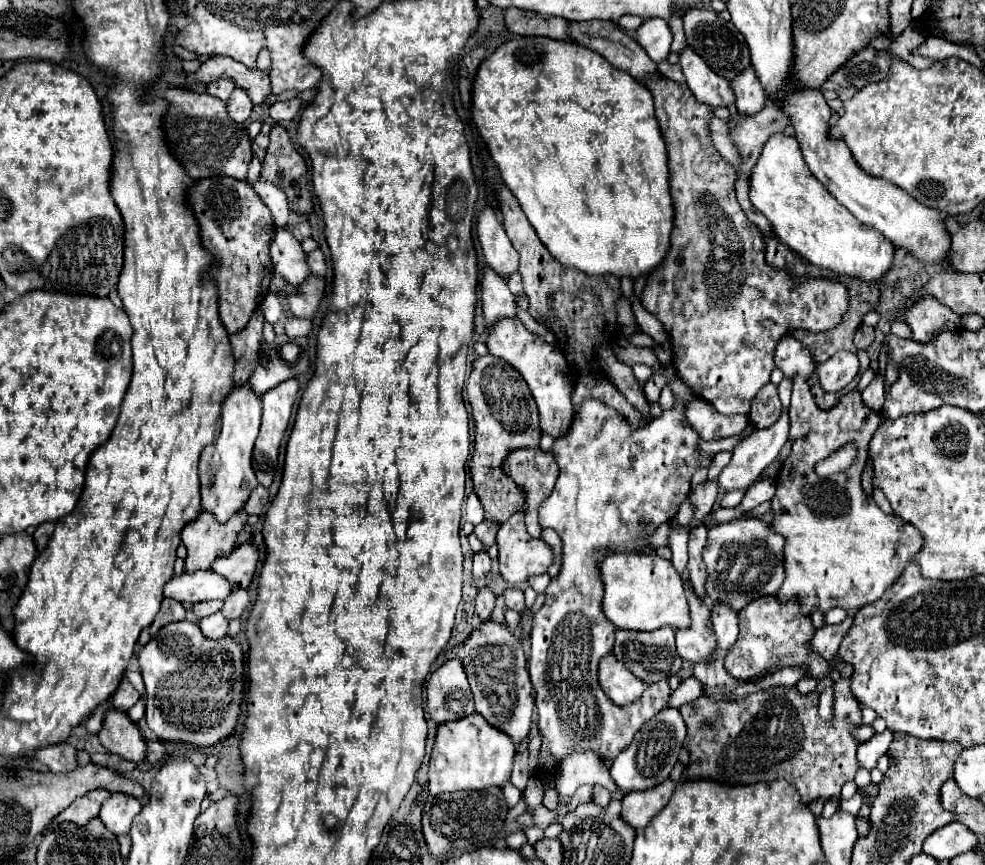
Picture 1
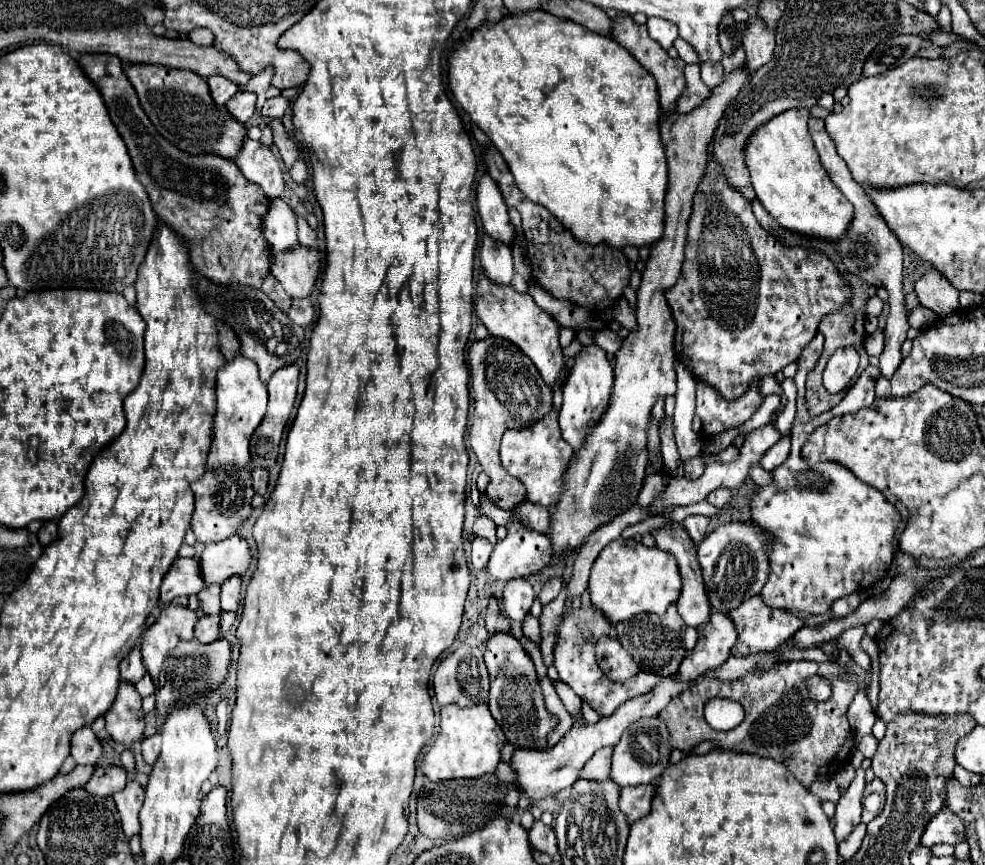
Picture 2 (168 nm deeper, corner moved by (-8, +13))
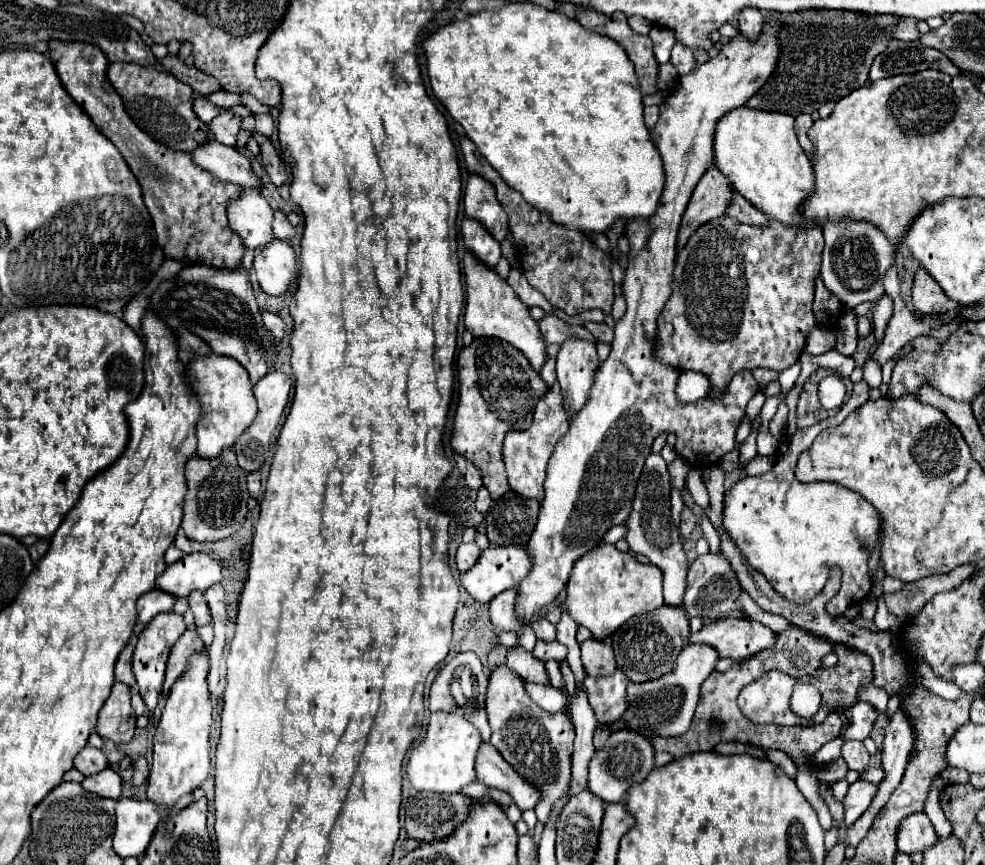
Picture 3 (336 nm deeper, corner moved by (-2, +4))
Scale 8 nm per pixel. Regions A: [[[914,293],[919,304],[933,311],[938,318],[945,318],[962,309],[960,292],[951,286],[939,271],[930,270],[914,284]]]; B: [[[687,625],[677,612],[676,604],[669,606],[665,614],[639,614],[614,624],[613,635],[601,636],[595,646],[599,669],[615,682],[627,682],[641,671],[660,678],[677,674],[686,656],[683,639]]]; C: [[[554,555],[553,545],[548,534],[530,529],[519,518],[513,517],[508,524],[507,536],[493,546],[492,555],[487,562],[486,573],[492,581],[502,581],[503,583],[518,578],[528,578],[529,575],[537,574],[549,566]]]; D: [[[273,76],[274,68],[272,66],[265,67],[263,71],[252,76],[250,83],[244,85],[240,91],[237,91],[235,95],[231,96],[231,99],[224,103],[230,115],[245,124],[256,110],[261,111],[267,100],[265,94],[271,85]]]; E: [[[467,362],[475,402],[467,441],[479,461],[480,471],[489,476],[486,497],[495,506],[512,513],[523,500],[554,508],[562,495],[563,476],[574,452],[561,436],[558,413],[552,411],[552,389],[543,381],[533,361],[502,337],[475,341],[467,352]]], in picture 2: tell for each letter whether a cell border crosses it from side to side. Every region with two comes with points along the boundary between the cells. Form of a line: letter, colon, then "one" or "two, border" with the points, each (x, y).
A: one
B: two, border (614, 634), (627, 652), (641, 670)
C: one
D: two, border (241, 89), (251, 91), (256, 96), (256, 109)
E: two, border (552, 411), (527, 427), (508, 429), (501, 436), (500, 462), (523, 485), (526, 499)

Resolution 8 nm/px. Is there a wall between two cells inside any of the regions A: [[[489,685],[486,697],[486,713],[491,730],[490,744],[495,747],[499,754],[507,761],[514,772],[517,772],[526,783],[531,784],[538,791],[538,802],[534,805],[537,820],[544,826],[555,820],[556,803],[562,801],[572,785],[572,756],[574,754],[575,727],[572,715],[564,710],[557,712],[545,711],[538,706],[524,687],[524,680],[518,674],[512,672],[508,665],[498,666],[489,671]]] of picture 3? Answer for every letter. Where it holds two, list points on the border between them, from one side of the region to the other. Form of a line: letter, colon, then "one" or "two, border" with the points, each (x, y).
A: one

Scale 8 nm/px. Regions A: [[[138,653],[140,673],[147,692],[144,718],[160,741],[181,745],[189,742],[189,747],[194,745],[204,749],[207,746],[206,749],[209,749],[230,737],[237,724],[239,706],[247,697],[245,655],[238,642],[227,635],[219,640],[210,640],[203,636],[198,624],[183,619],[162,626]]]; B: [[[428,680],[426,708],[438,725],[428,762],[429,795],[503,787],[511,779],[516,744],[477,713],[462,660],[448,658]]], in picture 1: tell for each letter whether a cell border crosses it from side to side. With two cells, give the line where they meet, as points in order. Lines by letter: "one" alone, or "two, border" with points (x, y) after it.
A: one
B: two, border (475, 711), (460, 719), (442, 722), (438, 725)

